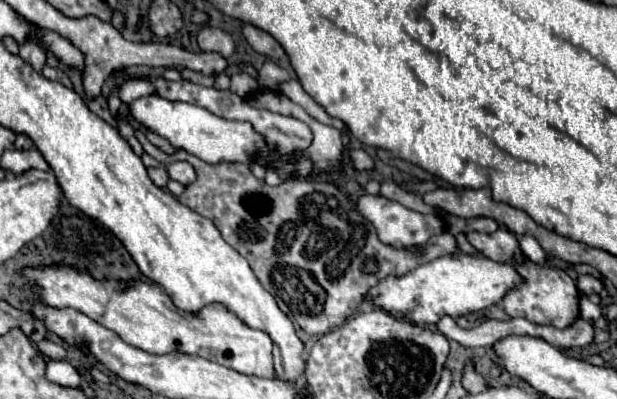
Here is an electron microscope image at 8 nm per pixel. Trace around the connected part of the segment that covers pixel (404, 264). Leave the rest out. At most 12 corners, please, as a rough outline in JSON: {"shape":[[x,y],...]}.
{"shape":[[186,160],[178,198],[250,264],[308,334],[358,312],[422,256],[378,240],[322,180],[268,186],[248,164]]}

